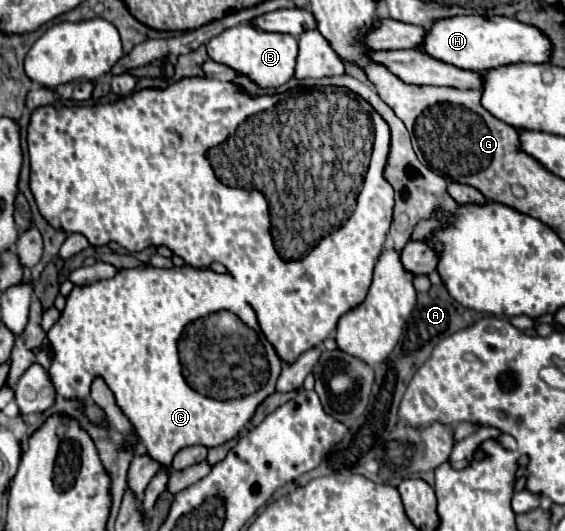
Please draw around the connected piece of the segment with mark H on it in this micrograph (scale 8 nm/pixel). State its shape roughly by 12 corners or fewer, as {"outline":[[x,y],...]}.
{"outline":[[451,16],[419,48],[471,72],[543,64],[549,44],[515,18]]}

